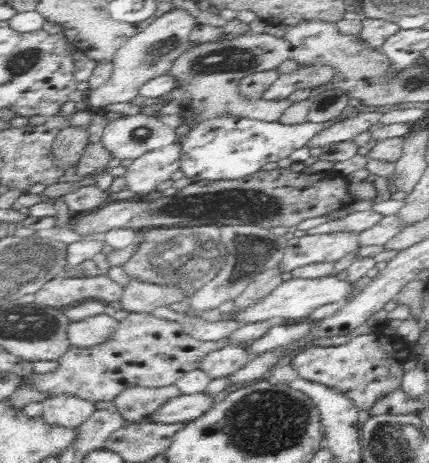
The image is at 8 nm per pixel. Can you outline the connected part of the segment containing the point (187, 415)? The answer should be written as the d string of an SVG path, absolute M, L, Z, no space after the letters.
M207 393L181 395L167 401L146 422L159 422L167 424L189 423L206 413L214 404Z

